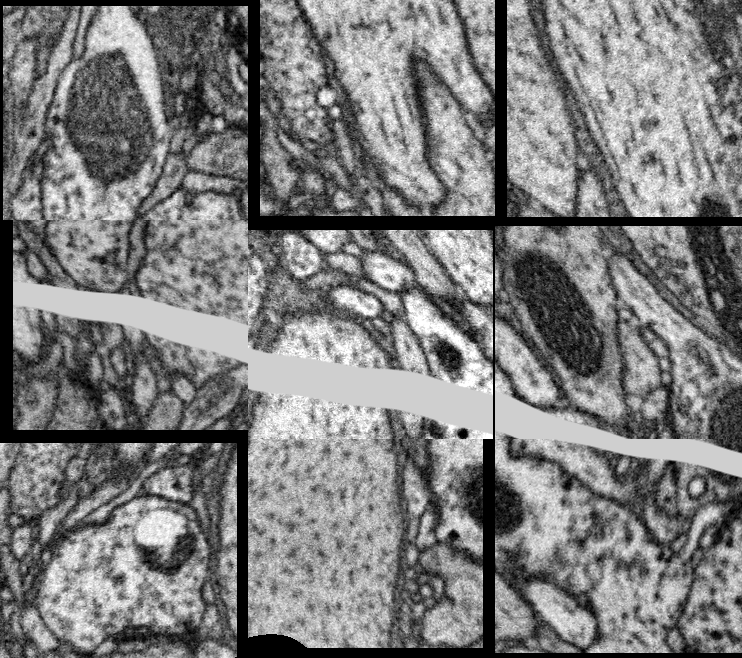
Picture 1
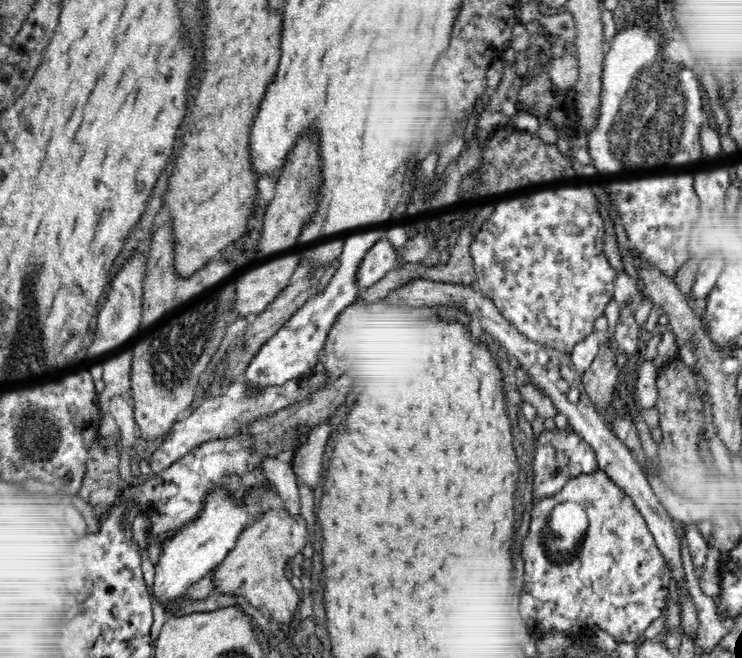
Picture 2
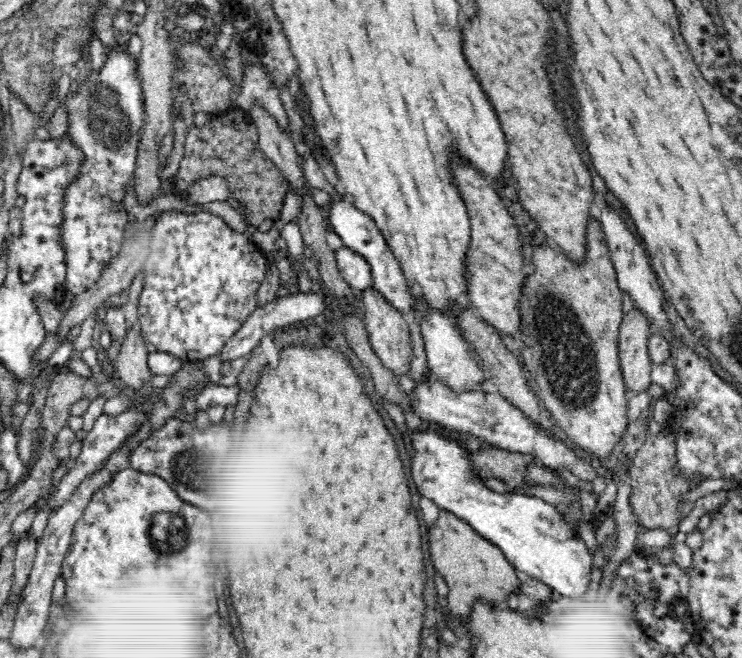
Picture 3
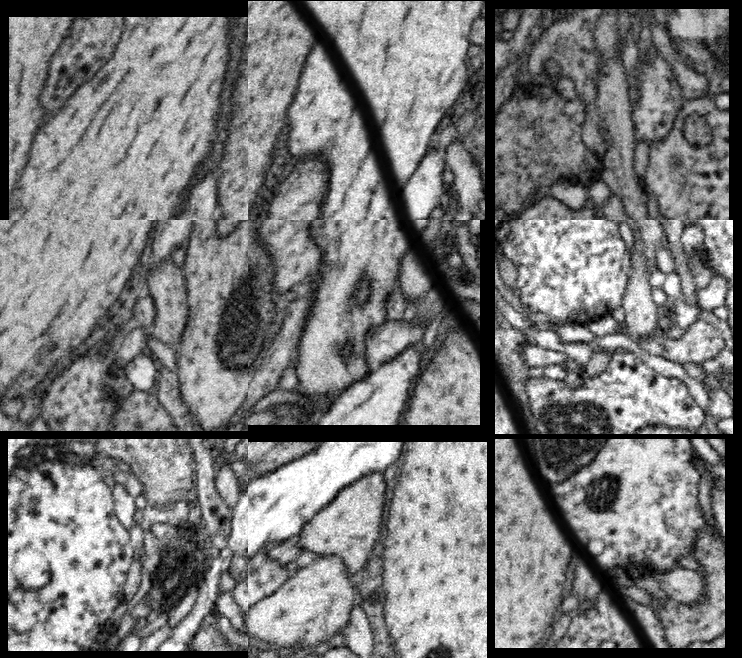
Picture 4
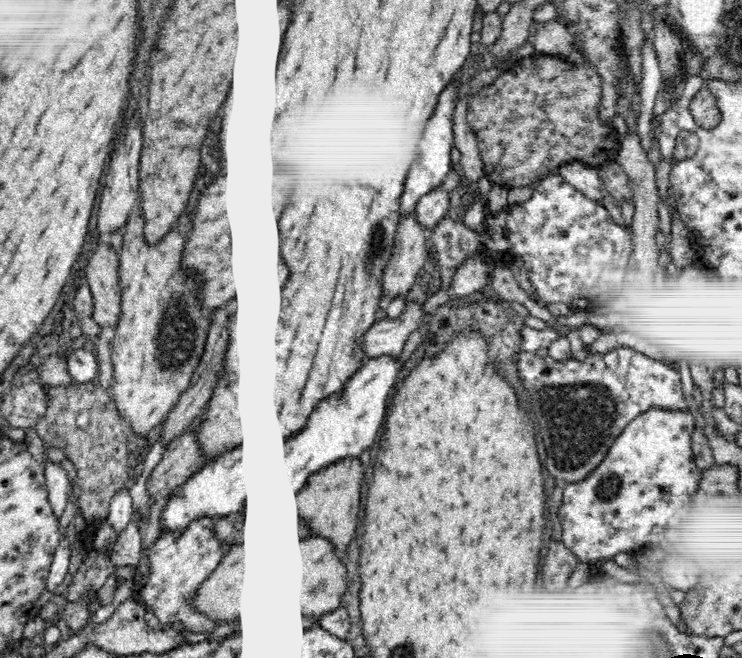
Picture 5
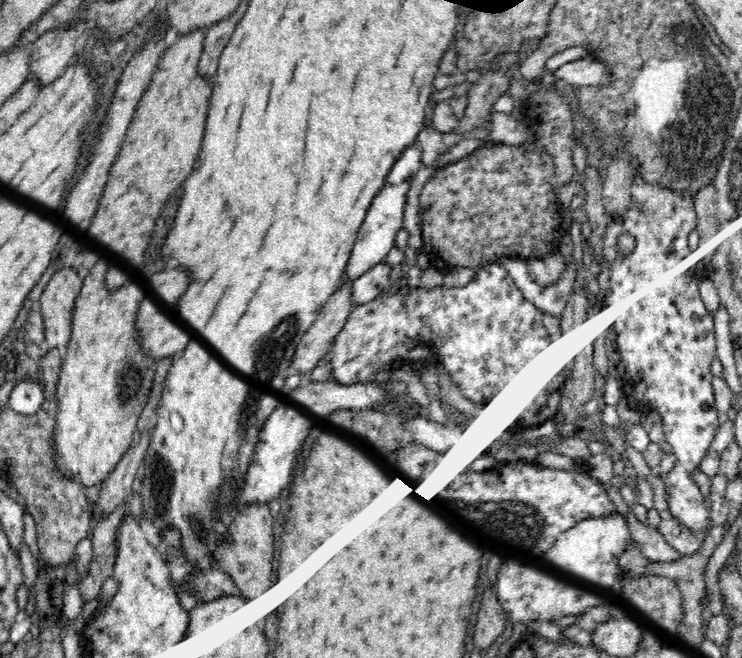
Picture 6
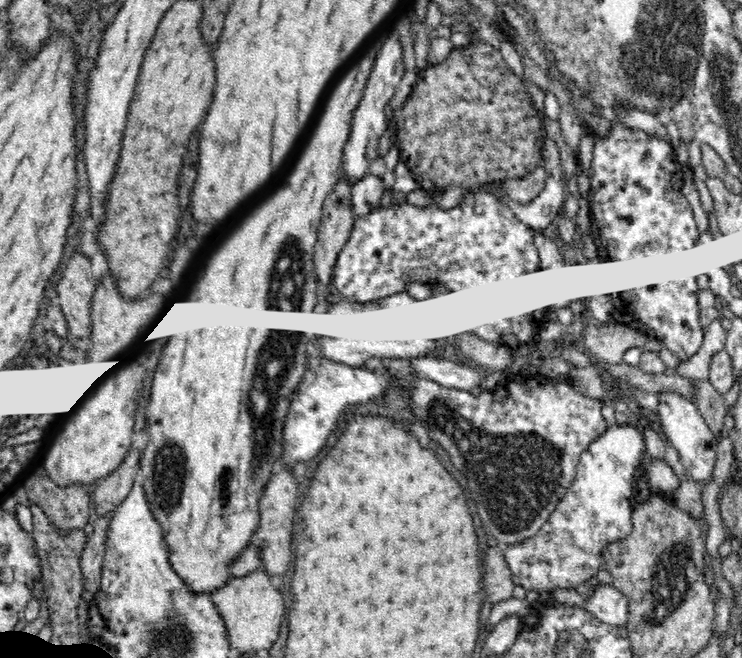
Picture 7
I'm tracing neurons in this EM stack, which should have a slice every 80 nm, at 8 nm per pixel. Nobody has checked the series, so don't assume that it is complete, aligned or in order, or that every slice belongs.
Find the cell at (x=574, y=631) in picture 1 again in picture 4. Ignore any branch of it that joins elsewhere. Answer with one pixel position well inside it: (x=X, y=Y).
(x=364, y=418)

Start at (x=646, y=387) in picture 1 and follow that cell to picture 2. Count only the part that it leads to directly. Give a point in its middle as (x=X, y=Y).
(x=117, y=373)

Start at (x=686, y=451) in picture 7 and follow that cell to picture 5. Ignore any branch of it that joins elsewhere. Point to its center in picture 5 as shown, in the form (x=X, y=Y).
(x=722, y=193)

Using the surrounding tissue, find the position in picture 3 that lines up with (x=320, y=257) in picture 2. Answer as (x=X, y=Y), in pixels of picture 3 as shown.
(x=426, y=268)

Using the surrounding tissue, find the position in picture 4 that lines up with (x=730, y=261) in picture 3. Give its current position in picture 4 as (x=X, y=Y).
(x=73, y=231)

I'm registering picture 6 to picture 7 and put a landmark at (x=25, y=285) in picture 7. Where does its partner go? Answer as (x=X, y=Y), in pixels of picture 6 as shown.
(x=6, y=285)

